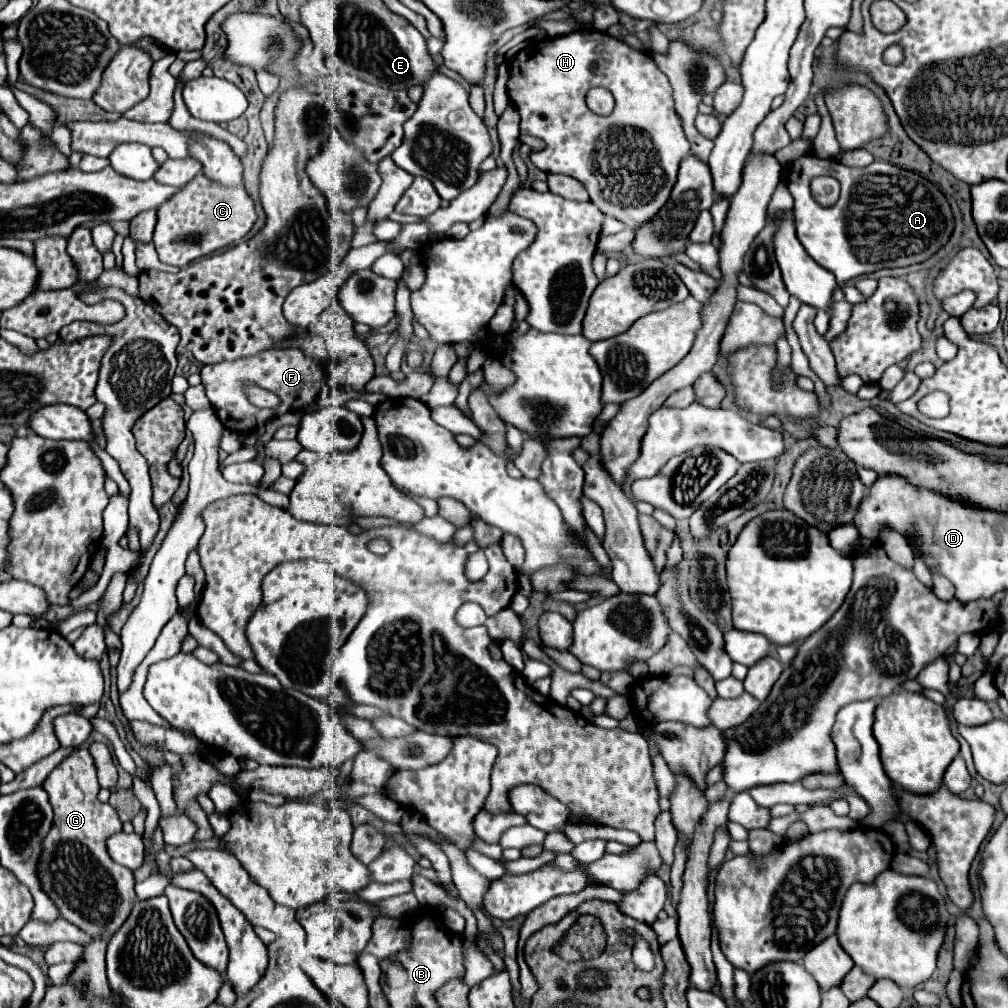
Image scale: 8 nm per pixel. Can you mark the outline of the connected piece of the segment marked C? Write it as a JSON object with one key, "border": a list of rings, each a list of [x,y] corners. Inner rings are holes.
{"border":[[[204,174],[180,188],[172,200],[166,200],[158,208],[158,222],[154,230],[154,244],[164,264],[184,268],[196,258],[212,254],[230,244],[238,244],[252,230],[258,214],[254,202],[242,186],[224,186],[208,180]]]}

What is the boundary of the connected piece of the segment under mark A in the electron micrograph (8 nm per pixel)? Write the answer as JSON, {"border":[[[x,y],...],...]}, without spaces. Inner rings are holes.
{"border":[[[804,154],[790,164],[786,184],[790,194],[794,196],[794,218],[798,240],[822,268],[830,270],[836,276],[836,282],[840,286],[850,278],[870,274],[880,268],[902,268],[920,264],[930,256],[934,256],[942,246],[946,246],[954,232],[954,216],[946,196],[920,174],[904,170],[884,160],[874,160],[866,168],[850,168],[836,162],[834,158],[822,160],[816,154]],[[822,174],[838,178],[842,184],[840,200],[832,208],[820,206],[818,202],[814,202],[810,194],[810,180]]]}

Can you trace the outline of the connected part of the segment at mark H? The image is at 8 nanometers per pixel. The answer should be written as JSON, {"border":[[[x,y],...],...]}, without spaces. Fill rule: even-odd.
{"border":[[[586,28],[568,36],[530,42],[516,54],[510,70],[508,96],[520,114],[520,132],[536,136],[546,144],[542,150],[532,152],[532,164],[546,174],[566,174],[580,180],[590,188],[590,198],[600,212],[622,220],[628,228],[636,228],[656,216],[676,184],[678,166],[690,152],[690,144],[674,112],[672,86],[666,74],[656,68],[652,56],[630,48],[606,32]],[[594,86],[604,86],[614,94],[616,108],[610,116],[598,116],[586,106],[586,92]]]}

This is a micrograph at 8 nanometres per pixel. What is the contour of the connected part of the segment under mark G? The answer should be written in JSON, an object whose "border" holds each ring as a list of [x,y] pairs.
{"border":[[[86,748],[74,750],[50,772],[43,787],[50,796],[50,804],[54,808],[54,824],[48,838],[44,840],[44,852],[38,864],[42,888],[58,906],[58,910],[62,912],[62,918],[66,918],[68,922],[72,922],[74,926],[78,926],[92,938],[110,940],[116,934],[116,930],[124,924],[124,920],[128,918],[128,912],[132,910],[136,902],[136,894],[134,894],[136,878],[132,870],[116,864],[106,850],[106,840],[122,830],[122,822],[110,804],[102,804],[96,798],[100,786],[96,780],[96,766],[92,762],[90,752]]]}

